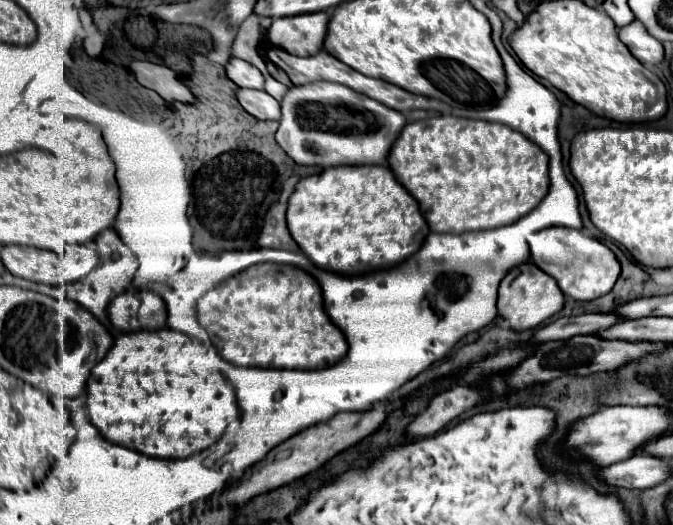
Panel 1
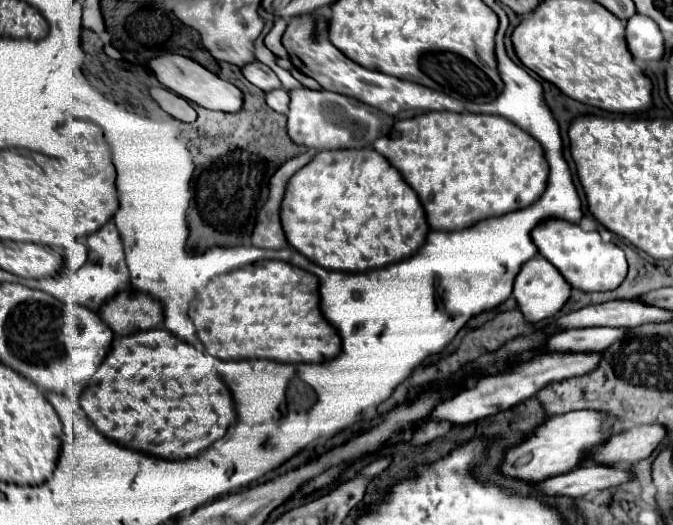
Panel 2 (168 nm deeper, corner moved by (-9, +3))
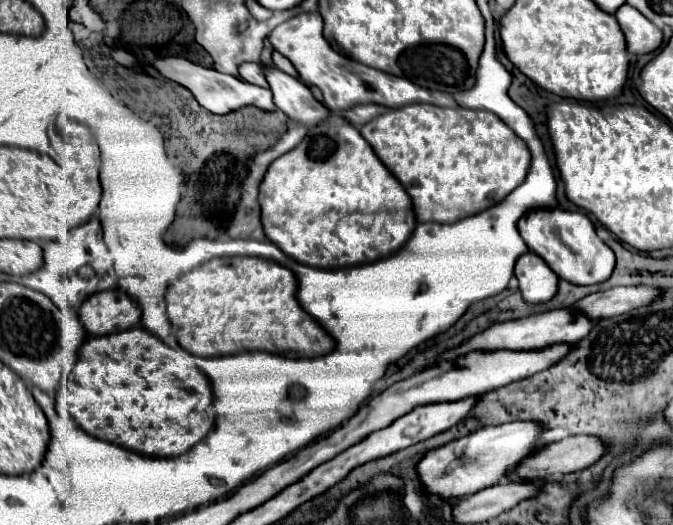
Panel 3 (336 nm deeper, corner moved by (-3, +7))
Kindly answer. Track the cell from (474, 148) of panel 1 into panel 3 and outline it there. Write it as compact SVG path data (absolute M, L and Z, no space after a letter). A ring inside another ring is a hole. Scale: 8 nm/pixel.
M414 103L372 119L360 127L360 133L372 145L378 159L382 159L392 175L406 187L406 193L412 197L418 223L454 223L458 219L476 215L494 203L500 203L520 183L526 181L532 161L528 145L498 115L490 111L472 111L462 107L446 109Z

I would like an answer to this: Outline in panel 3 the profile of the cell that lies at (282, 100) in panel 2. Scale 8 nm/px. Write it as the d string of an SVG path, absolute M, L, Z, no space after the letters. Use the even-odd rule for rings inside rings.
M164 57L164 59L156 59L154 61L154 67L160 71L162 77L166 77L168 81L174 81L182 87L186 87L194 97L196 101L208 109L210 113L217 115L224 115L234 111L234 109L240 109L240 107L246 107L246 105L256 105L264 111L274 111L274 103L272 103L272 91L270 89L260 89L260 87L254 87L242 79L236 79L232 75L224 75L224 73L218 73L216 69L202 67L202 65L196 65L184 57Z

